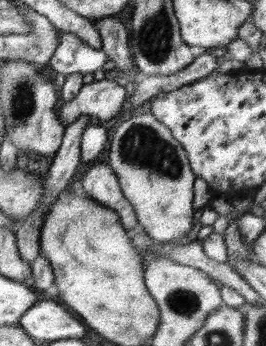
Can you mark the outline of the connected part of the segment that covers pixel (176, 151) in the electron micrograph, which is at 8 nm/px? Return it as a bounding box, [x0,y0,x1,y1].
[108,112,198,242]

